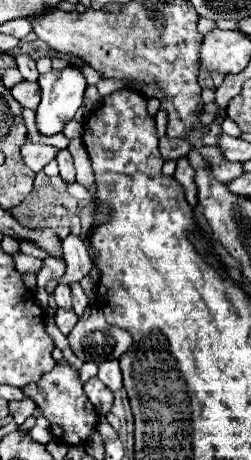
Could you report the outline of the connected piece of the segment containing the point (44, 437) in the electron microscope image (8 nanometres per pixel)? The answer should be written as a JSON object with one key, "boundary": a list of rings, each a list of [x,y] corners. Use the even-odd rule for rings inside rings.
{"boundary":[[[38,416],[36,426],[30,430],[30,434],[32,434],[32,438],[34,438],[34,440],[38,440],[40,444],[48,444],[48,442],[52,440],[50,424],[48,424],[48,420],[46,420],[44,416]]]}

